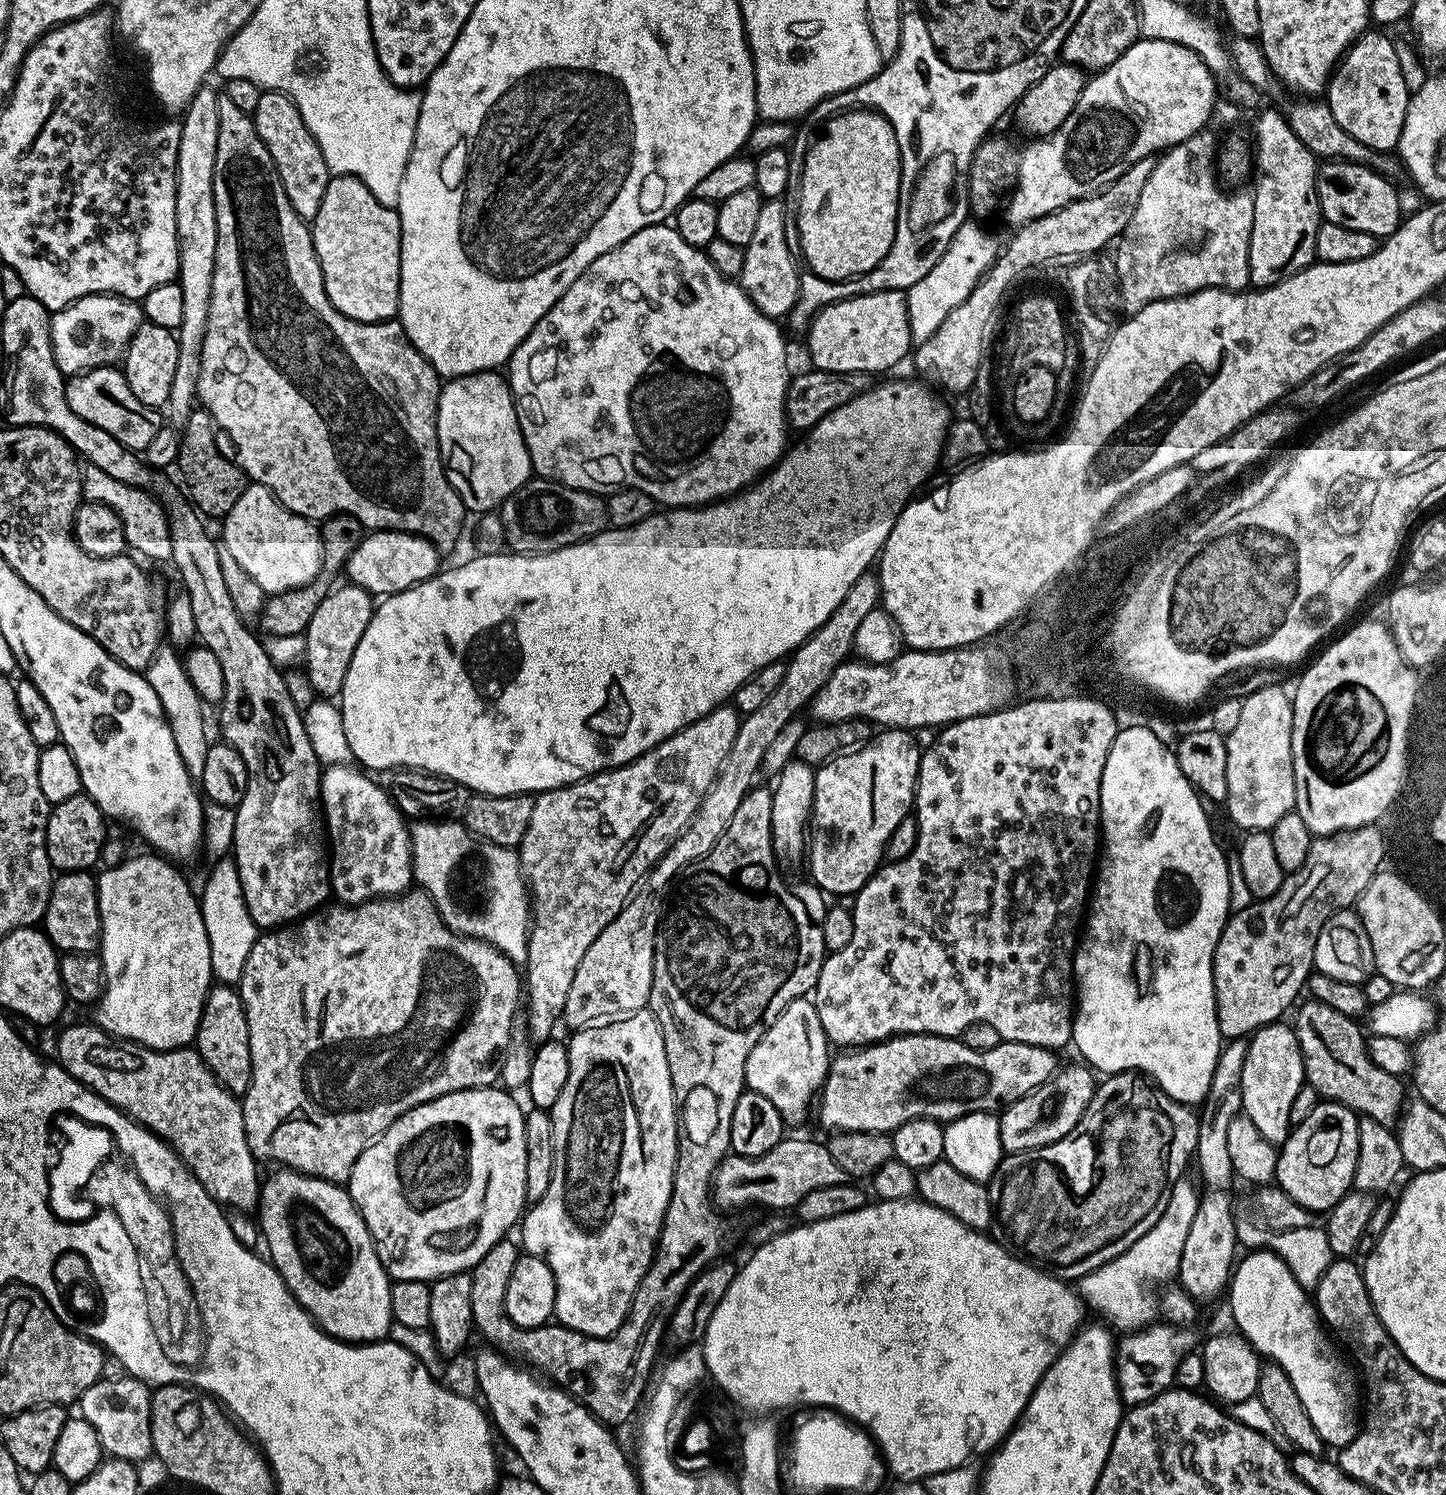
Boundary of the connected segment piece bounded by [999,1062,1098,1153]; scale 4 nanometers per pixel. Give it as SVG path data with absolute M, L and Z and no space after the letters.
M1077 1062L1069 1068L1061 1067L1052 1079L1007 1105L999 1113L1000 1141L1005 1153L1034 1150L1066 1138L1066 1134L1078 1126L1078 1118L1082 1118L1097 1087L1098 1080L1093 1069Z

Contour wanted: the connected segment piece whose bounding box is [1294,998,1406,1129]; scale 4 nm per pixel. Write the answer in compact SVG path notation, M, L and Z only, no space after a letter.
M1313 998L1295 1009L1294 1027L1304 1059L1304 1079L1317 1097L1334 1104L1345 1104L1360 1116L1369 1116L1382 1126L1395 1129L1406 1107L1401 1077L1386 1074L1368 1057L1366 1036L1353 1017L1339 1013Z

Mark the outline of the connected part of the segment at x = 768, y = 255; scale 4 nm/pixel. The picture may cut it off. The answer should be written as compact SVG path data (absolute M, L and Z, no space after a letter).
M783 199L765 200L758 213L758 222L750 242L744 245L744 262L738 283L744 293L762 310L762 314L773 318L787 317L796 304L800 293L800 272L797 261L792 258L786 242L786 214Z

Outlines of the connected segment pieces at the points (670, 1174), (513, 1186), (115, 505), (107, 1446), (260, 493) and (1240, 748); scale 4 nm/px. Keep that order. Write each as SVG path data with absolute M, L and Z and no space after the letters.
M640 1008L637 1012L629 1012L619 1018L612 1018L607 1022L573 1031L571 1035L572 1040L567 1041L570 1074L566 1078L566 1086L562 1086L562 1094L558 1094L558 1102L554 1102L554 1106L550 1109L554 1130L554 1170L550 1178L550 1187L547 1188L546 1194L542 1194L540 1200L535 1201L523 1213L518 1233L520 1232L521 1238L524 1239L523 1251L527 1255L542 1258L542 1262L546 1262L546 1266L550 1266L554 1274L556 1283L555 1323L587 1336L613 1336L624 1325L628 1313L632 1311L632 1299L646 1270L652 1264L652 1257L656 1254L656 1246L660 1239L660 1231L664 1228L664 1215L666 1206L670 1202L676 1173L678 1101L676 1092L672 1088L670 1066L666 1062L664 1035L658 1018L652 1013L651 1008Z
M489 1086L451 1092L425 1104L414 1106L414 1110L402 1114L371 1146L362 1150L358 1162L354 1162L354 1170L346 1181L346 1187L350 1198L360 1212L360 1217L364 1219L370 1230L372 1241L376 1244L376 1253L382 1262L384 1271L393 1281L422 1280L431 1282L455 1272L468 1272L484 1257L486 1250L490 1250L490 1246L505 1239L508 1231L512 1227L512 1231L517 1227L528 1200L526 1194L526 1126L524 1125L526 1112L525 1109L520 1109L519 1102L512 1096L515 1095L503 1087Z
M89 463L81 471L81 480L85 501L108 505L118 514L129 549L134 548L138 553L154 560L171 561L173 546L170 545L167 509L151 491L119 482L104 470Z
M119 1374L113 1380L101 1378L78 1401L79 1419L90 1422L94 1426L94 1434L98 1434L101 1453L114 1460L130 1460L141 1462L153 1455L152 1435L150 1434L150 1406L152 1393L149 1385L135 1376Z
M249 483L248 488L234 502L234 510L223 517L223 547L234 554L238 566L262 586L266 594L289 592L295 588L304 590L324 565L322 532L313 521L286 510L278 498L266 486Z
M1260 688L1243 697L1238 726L1226 736L1226 794L1228 816L1245 833L1268 832L1282 814L1296 807L1296 783L1292 765L1292 697L1280 688Z

